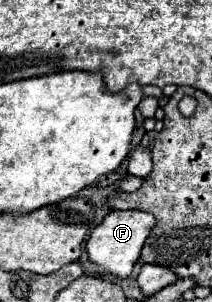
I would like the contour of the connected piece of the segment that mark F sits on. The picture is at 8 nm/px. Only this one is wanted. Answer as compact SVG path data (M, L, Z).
M114 210L114 212L110 212L92 230L92 234L86 242L86 252L88 252L90 262L94 262L96 266L104 268L106 272L110 272L118 278L128 278L132 274L134 264L138 262L142 244L144 244L146 236L150 234L150 230L154 228L154 224L156 224L156 220L148 212L140 212L140 210Z

